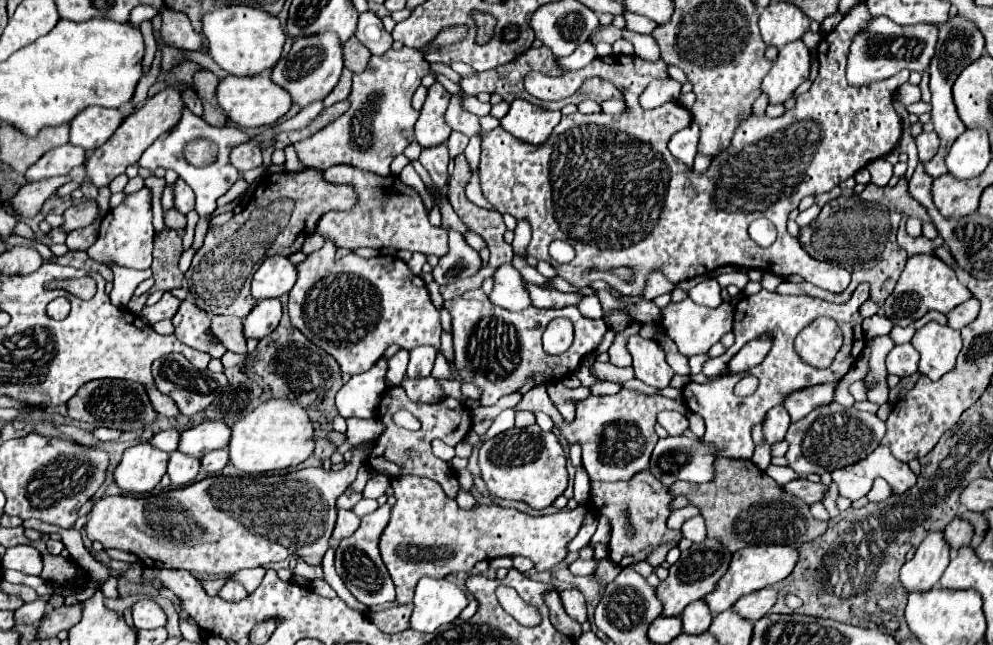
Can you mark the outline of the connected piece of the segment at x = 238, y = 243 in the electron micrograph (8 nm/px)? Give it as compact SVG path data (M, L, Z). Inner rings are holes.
M314 167L296 173L284 171L266 175L244 205L242 213L234 215L222 227L210 229L202 249L194 255L192 265L184 275L194 303L210 315L234 315L244 319L256 303L250 295L254 267L258 267L264 257L292 255L300 251L304 239L314 233L316 223L324 213L352 209L354 205L356 191L352 191L352 187L328 183L324 173ZM254 243L268 245L266 253L254 253Z

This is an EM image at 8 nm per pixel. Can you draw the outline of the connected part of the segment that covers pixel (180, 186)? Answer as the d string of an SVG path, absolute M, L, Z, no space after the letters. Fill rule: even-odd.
M178 179L172 185L172 189L174 189L174 207L184 215L188 211L192 211L194 209L194 193L190 191L190 187L182 179Z

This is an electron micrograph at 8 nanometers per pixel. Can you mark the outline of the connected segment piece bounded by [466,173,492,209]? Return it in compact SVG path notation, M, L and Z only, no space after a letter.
M474 173L474 177L470 179L472 183L468 183L468 187L466 187L466 195L468 195L468 199L472 201L472 203L478 203L480 207L486 207L486 209L492 209L492 205L482 197L482 193L480 193L480 183L478 183L478 173Z

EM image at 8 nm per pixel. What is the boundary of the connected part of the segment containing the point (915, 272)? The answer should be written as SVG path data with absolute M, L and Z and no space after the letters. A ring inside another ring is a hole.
M912 255L882 309L884 309L884 315L894 325L908 327L908 325L912 325L912 321L918 321L930 309L948 313L954 307L958 307L960 303L968 301L970 297L972 297L972 293L958 281L954 269L948 267L942 259L938 259L936 255Z

